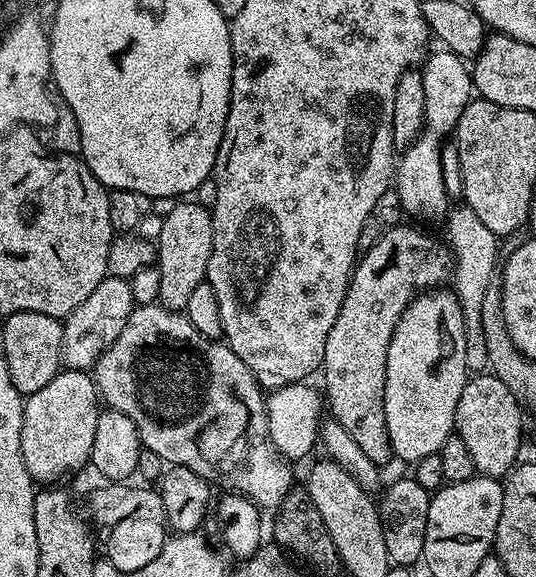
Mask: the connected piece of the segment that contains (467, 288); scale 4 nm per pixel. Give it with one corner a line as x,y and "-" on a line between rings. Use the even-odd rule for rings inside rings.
464,205
454,206
446,216
447,237
450,254
454,258
453,287
464,319
464,353
466,370
481,373
488,368
489,350
483,334
483,302
487,289
493,286
499,265
499,237
475,216
475,211

